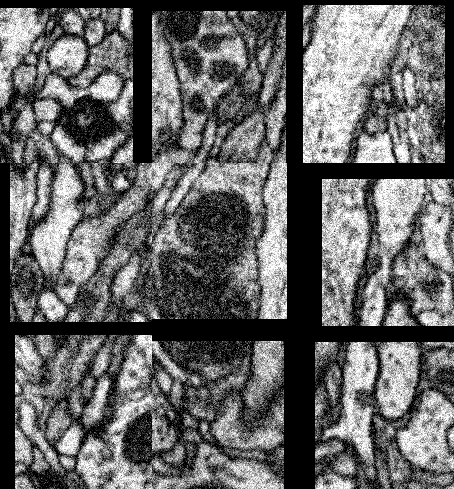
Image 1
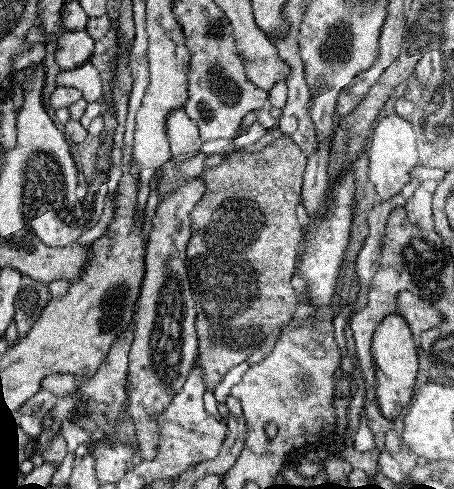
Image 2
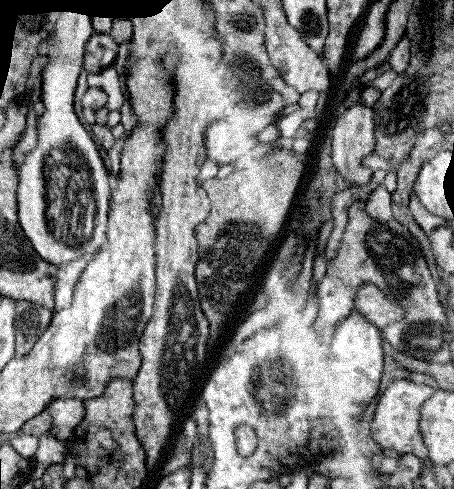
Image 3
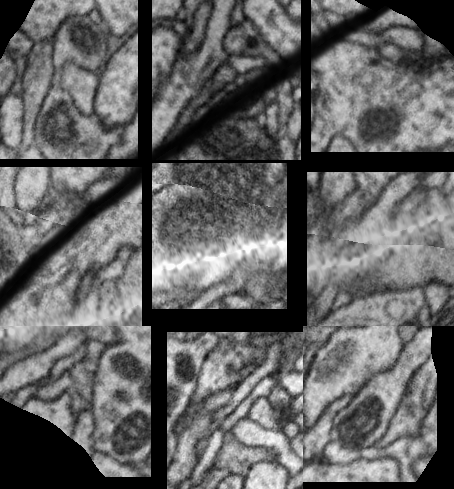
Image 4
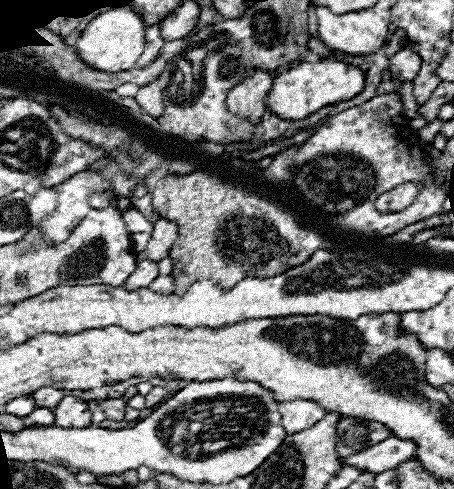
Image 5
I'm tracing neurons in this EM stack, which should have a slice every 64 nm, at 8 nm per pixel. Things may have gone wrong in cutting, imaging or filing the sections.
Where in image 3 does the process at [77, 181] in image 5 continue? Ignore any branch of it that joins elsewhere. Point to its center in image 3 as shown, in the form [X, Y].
[298, 65]

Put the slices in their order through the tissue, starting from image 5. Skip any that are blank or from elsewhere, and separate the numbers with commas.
5, 3, 2, 4, 1

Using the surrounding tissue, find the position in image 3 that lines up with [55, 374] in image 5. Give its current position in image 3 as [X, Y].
[141, 41]

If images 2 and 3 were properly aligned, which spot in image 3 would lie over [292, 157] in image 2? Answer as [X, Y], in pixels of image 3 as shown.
[286, 162]

